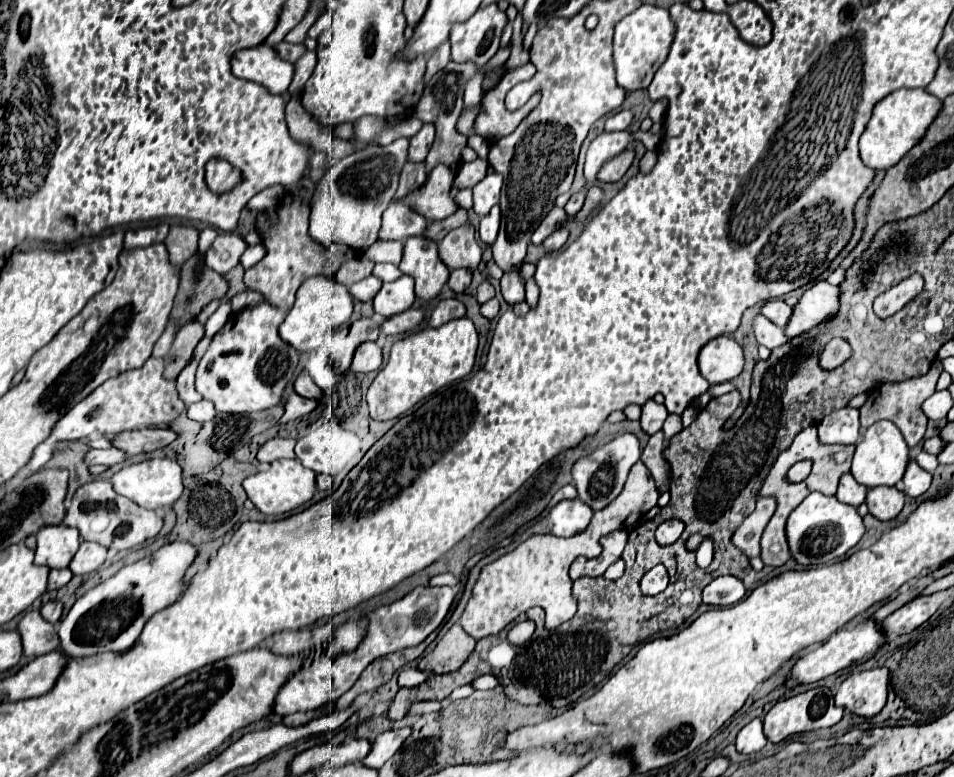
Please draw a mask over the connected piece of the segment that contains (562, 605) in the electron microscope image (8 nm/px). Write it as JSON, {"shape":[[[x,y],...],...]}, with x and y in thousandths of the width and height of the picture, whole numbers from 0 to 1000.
{"shape":[[[561,687],[546,698],[538,710],[510,726],[504,734],[494,770],[483,790],[481,801],[485,811],[498,824],[513,816],[523,816],[534,801],[538,801],[559,780],[567,780],[573,788],[575,811],[599,798],[605,788],[605,775],[599,762],[594,762],[594,739],[601,718],[609,716],[607,708],[611,705],[611,700],[613,698],[605,695],[605,690],[588,695],[582,687]]]}

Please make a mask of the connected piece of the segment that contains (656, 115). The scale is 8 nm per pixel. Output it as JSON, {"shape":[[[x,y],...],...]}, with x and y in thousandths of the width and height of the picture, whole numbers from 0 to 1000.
{"shape":[[[693,127],[684,135],[680,144],[680,151],[686,158],[691,158],[693,153],[696,152],[699,140],[700,130],[699,127]]]}

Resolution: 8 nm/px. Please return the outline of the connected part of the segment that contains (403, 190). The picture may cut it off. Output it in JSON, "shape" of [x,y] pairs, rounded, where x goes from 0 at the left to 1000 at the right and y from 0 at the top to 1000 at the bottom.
{"shape":[[[425,208],[422,221],[420,221],[420,234],[418,234],[418,245],[414,250],[414,257],[422,255],[425,250],[429,250],[431,245],[435,245],[437,239],[441,239],[445,234],[445,208]]]}

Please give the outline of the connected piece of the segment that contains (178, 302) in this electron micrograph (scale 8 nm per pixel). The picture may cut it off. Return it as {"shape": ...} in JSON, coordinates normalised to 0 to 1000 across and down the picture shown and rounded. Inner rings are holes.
{"shape":[[[204,327],[200,335],[196,335],[190,345],[190,363],[188,363],[188,376],[183,384],[183,394],[179,402],[179,409],[190,412],[190,420],[198,412],[202,412],[206,407],[206,402],[211,399],[211,394],[215,394],[217,389],[221,389],[223,384],[234,384],[240,366],[238,360],[215,345],[215,353],[211,355],[209,363],[202,360],[202,347],[204,340],[211,335],[209,327]]]}

